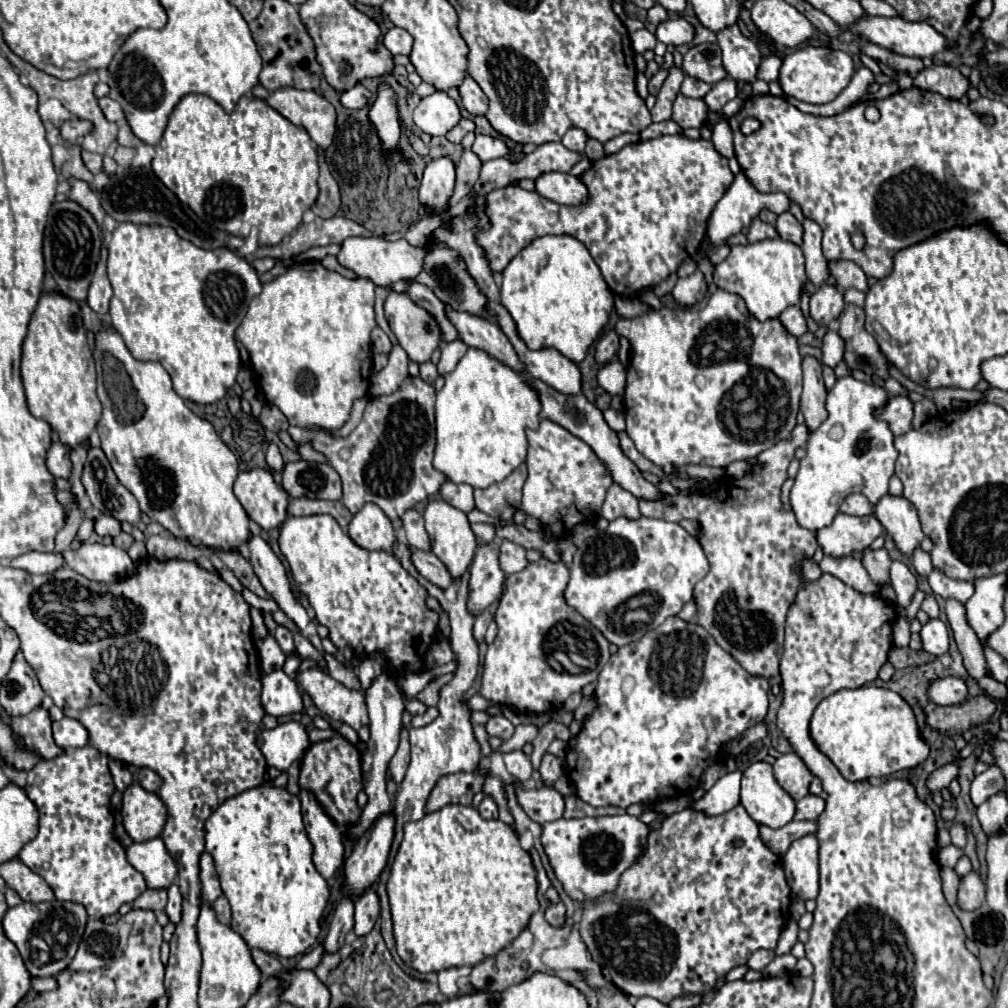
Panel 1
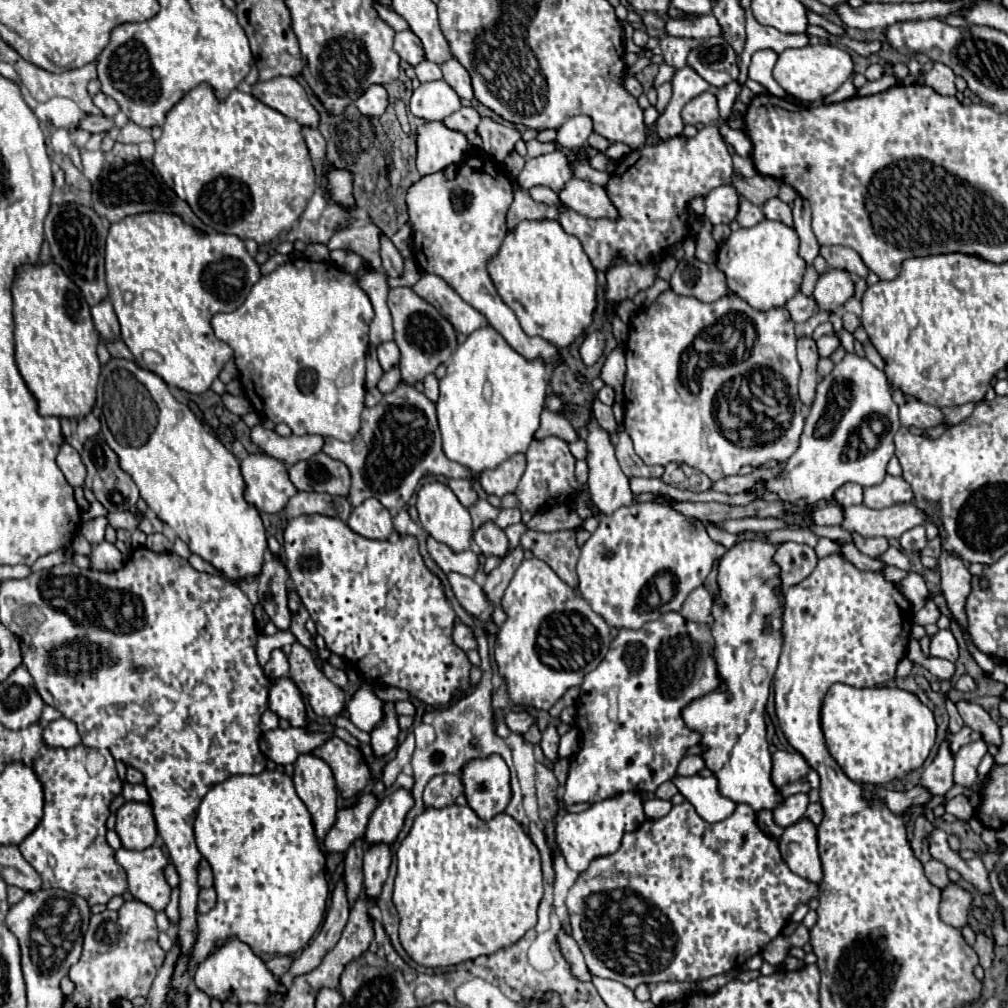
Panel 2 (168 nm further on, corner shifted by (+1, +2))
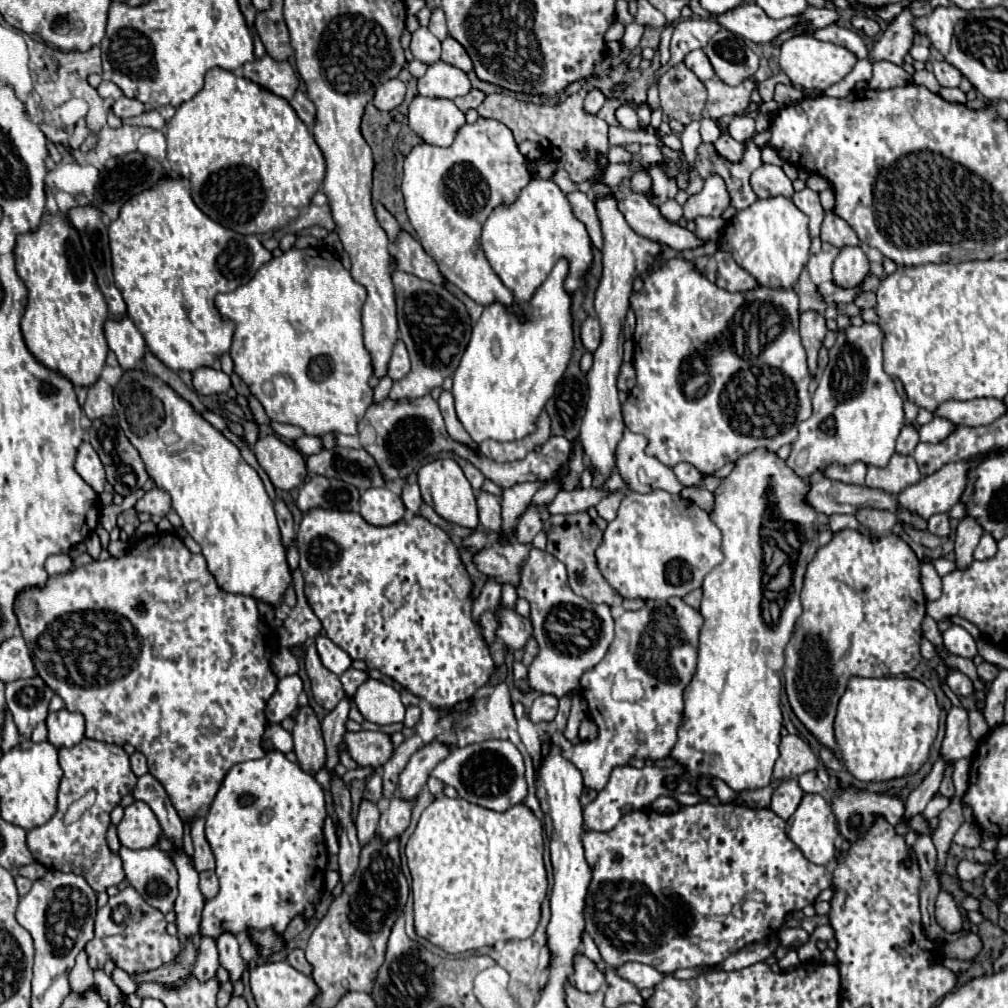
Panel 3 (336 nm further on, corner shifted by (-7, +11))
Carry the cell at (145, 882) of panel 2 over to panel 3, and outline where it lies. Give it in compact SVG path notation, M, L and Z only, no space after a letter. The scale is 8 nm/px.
M157 845L149 847L149 849L127 849L121 847L119 851L121 861L123 861L123 869L127 875L127 881L141 893L141 897L157 907L161 913L167 913L173 909L173 903L177 899L177 867L173 863L173 859L169 857L169 853L161 851Z

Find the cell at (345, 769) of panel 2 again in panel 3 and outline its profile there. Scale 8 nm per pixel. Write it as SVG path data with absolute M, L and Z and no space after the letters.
M347 731L343 741L347 753L359 767L373 767L373 769L381 767L393 753L389 735L379 731L359 731L359 733Z

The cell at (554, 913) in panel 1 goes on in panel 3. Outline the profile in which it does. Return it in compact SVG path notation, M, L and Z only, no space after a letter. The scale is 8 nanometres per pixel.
M579 951L573 959L571 981L577 985L577 989L581 989L585 993L593 993L603 987L605 973L589 957L585 957L583 951Z

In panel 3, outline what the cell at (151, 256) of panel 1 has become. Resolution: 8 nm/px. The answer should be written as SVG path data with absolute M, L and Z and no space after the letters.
M173 177L169 181L159 181L155 189L131 197L123 207L119 219L108 228L113 255L113 275L115 285L121 289L127 303L127 315L133 319L141 331L147 349L173 371L197 371L201 367L213 367L215 359L229 353L233 325L221 321L217 309L213 307L217 293L235 291L247 285L251 277L273 255L261 245L257 235L239 235L213 219L209 219L191 199L189 181Z

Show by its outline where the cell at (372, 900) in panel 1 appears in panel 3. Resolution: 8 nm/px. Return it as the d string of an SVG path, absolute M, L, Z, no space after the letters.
M393 797L389 803L389 809L385 813L381 813L381 821L379 821L379 837L383 841L391 841L397 839L411 821L411 807L413 801L401 801L401 797Z

